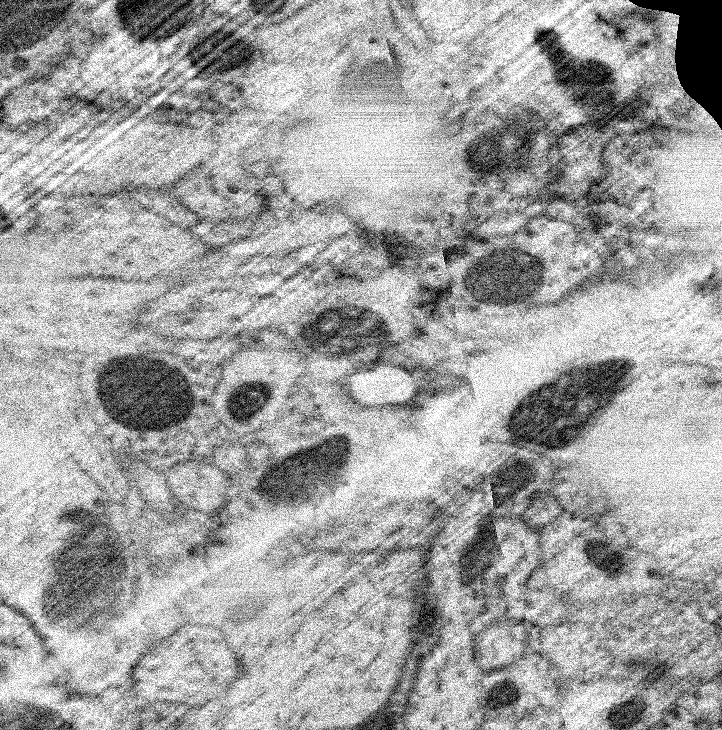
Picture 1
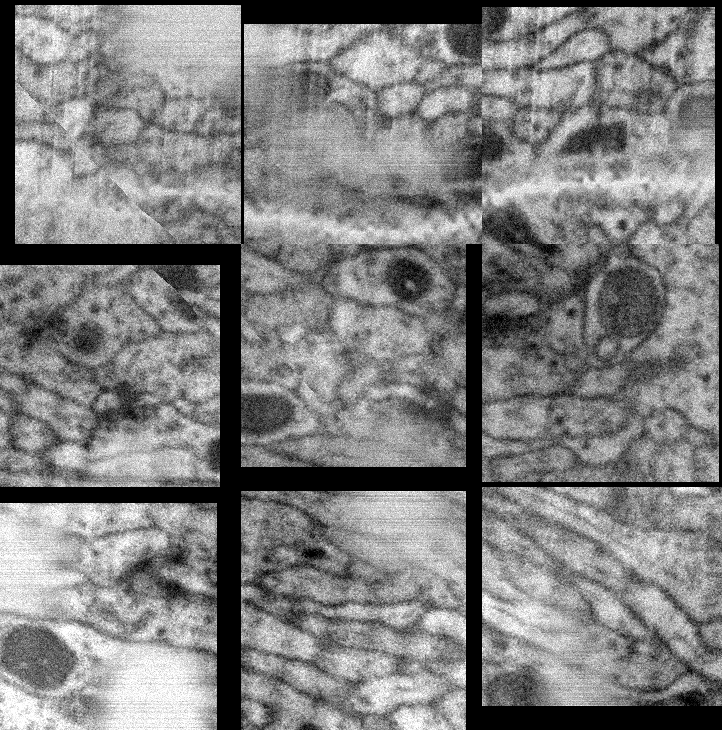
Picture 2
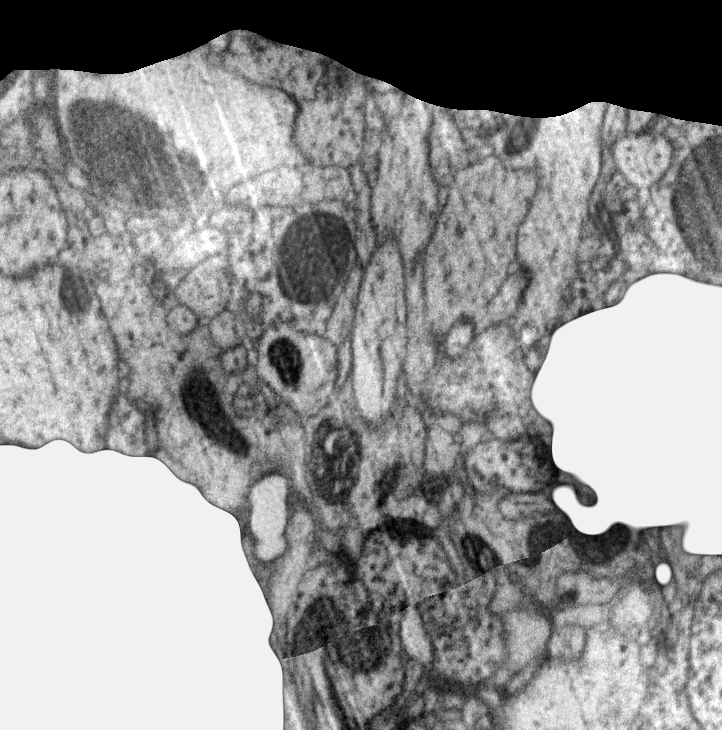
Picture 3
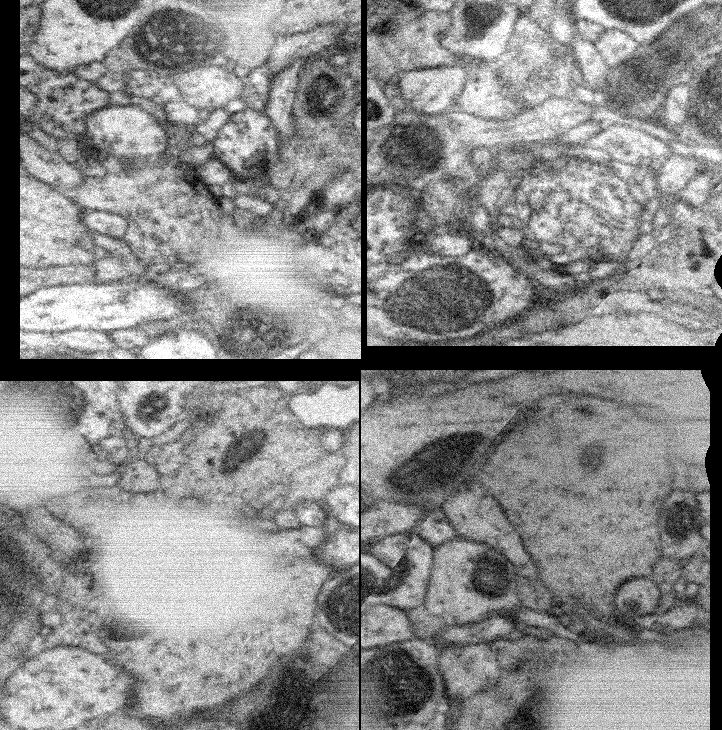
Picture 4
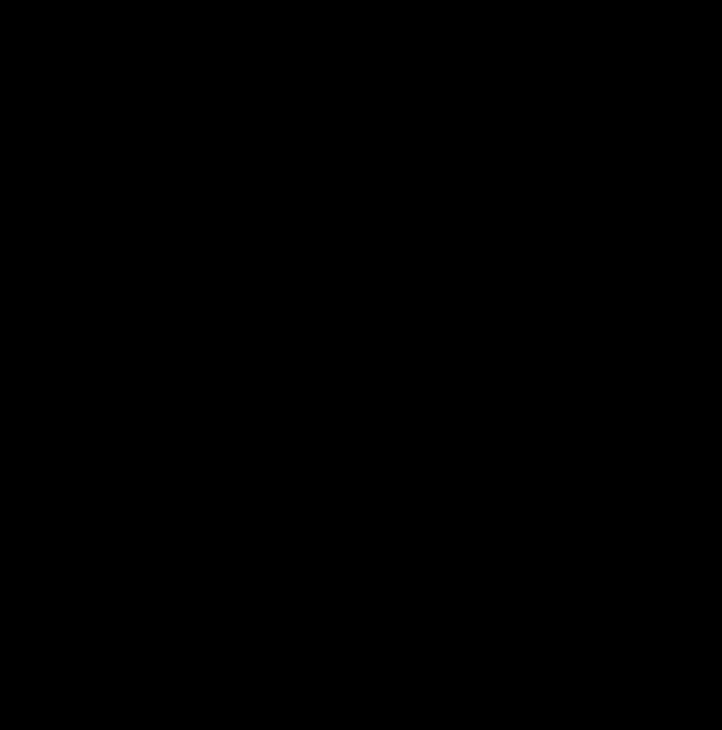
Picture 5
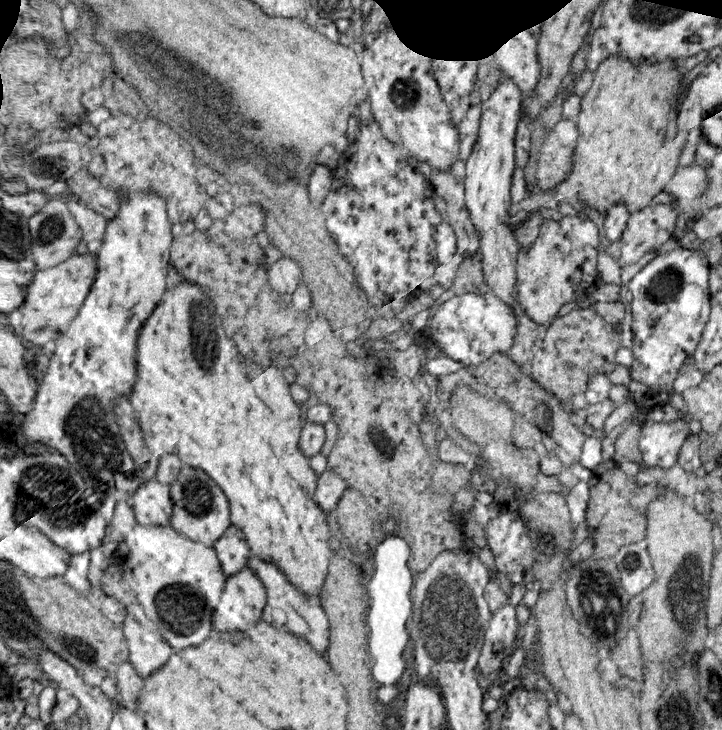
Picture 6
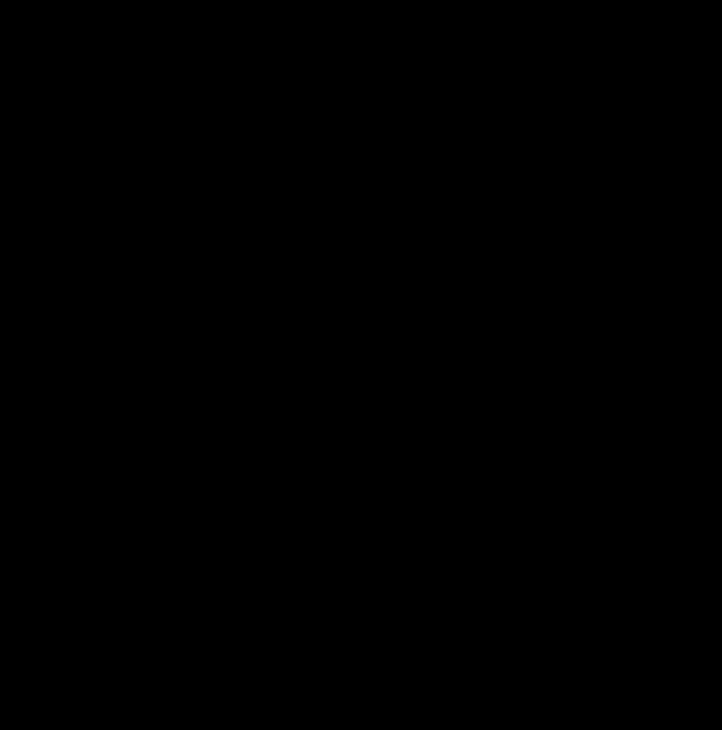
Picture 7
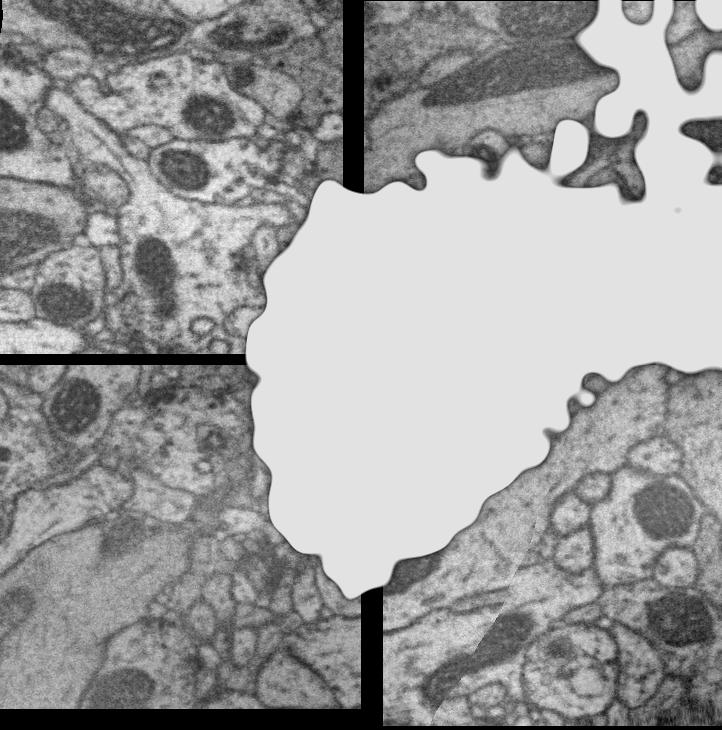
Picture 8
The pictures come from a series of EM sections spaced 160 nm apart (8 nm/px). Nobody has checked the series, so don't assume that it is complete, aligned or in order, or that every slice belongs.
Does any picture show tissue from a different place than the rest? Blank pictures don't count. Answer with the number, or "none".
2

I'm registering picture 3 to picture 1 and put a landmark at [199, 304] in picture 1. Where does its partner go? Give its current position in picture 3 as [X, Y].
[390, 330]

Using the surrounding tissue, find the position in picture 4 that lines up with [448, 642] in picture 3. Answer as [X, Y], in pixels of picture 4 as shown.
[433, 214]

